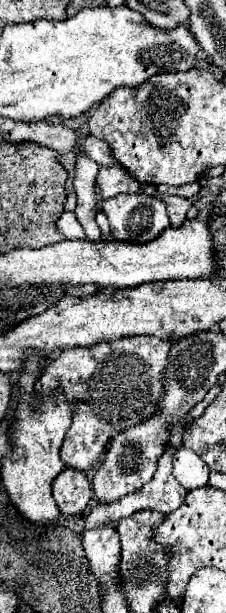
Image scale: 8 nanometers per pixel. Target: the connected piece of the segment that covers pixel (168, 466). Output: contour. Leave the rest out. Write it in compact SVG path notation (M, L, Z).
M166 448L164 456L160 456L158 460L158 470L154 474L154 478L144 484L144 488L112 502L112 504L99 504L97 505L86 519L84 530L98 528L98 526L104 526L104 524L116 524L120 518L126 518L126 516L132 516L136 510L142 510L142 508L150 508L150 510L158 510L162 514L170 514L172 510L176 510L182 502L184 502L184 496L188 494L188 490L172 476L172 454L174 450L172 448Z

